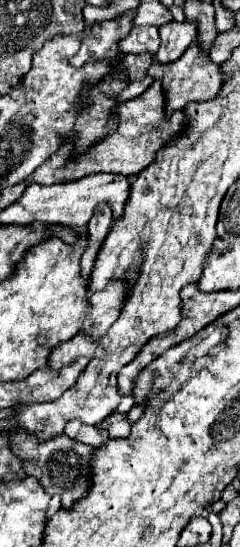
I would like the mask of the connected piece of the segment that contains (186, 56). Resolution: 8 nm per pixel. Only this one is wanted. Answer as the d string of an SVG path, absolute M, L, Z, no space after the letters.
M191 45L175 63L169 63L169 65L153 63L149 67L149 77L159 81L163 87L165 119L169 119L173 115L173 111L179 111L189 101L213 99L213 95L217 95L217 91L221 89L221 73L217 71L217 67L219 65L215 65L207 55L203 55L203 51L199 51L199 45Z

